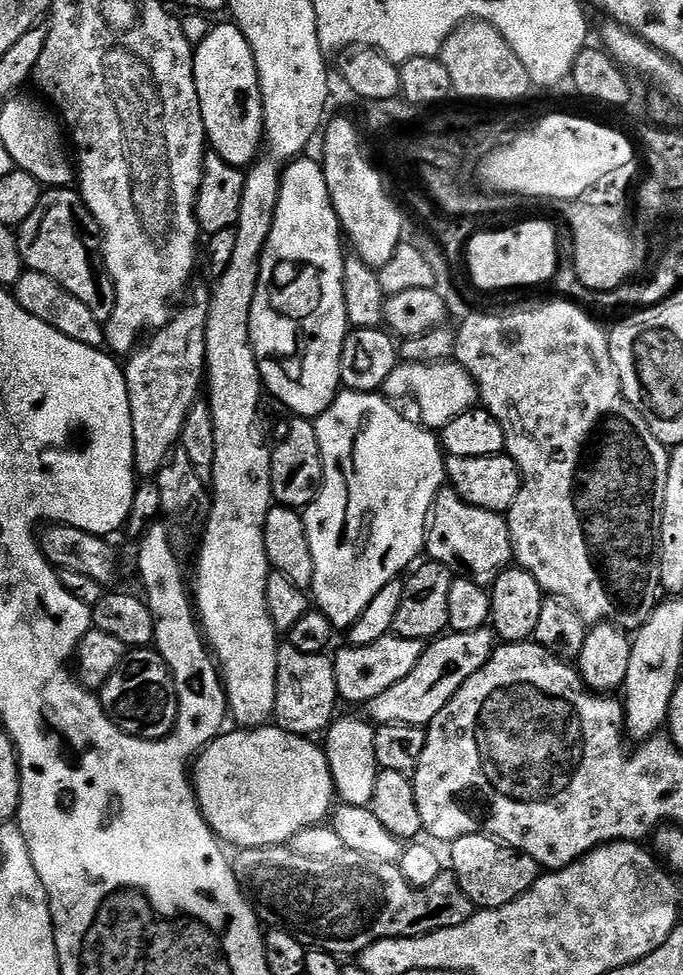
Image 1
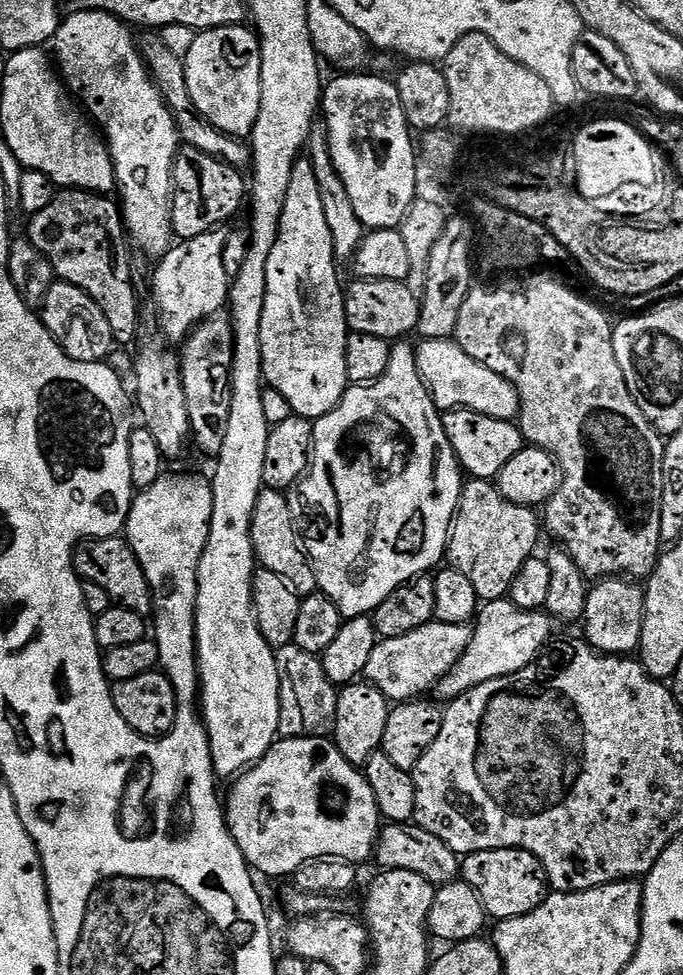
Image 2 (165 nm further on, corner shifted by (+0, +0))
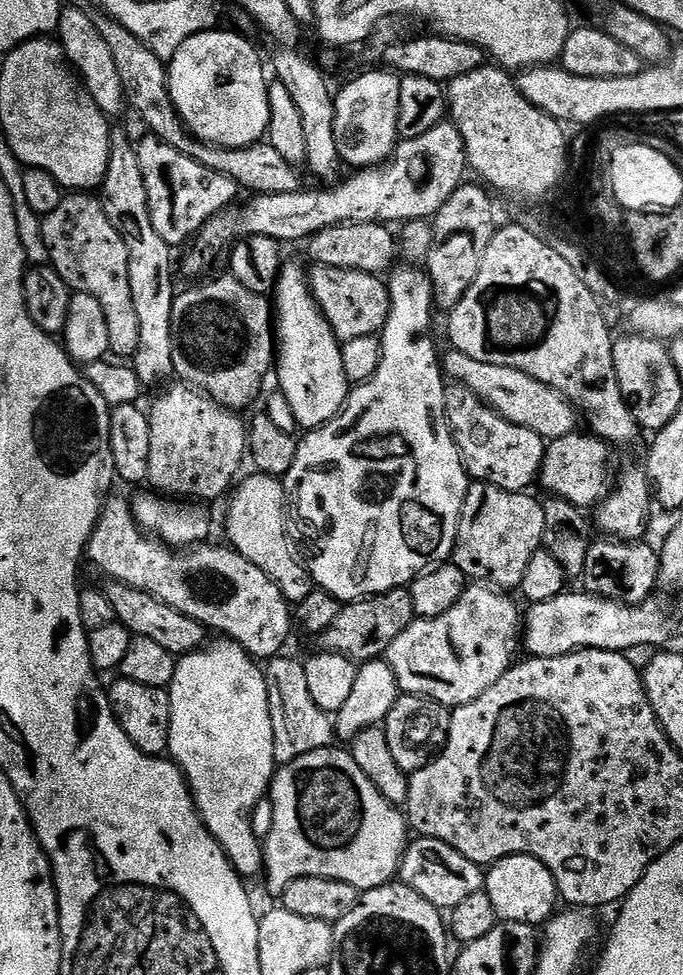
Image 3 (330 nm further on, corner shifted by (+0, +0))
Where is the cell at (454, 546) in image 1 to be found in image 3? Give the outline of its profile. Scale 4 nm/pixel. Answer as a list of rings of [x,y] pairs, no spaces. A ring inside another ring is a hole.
[[[472,482],[464,499],[464,509],[460,515],[460,525],[456,535],[456,547],[452,549],[451,563],[462,570],[462,574],[472,582],[487,582],[500,590],[519,589],[522,573],[531,556],[544,542],[544,506],[528,492],[507,492],[493,484]]]

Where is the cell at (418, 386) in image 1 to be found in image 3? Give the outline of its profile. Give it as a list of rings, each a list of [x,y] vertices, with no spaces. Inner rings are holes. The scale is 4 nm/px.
[[[448,350],[448,353],[443,353],[442,356],[442,371],[451,383],[466,386],[474,394],[478,394],[481,402],[489,404],[499,416],[518,426],[526,426],[526,430],[534,430],[534,434],[541,436],[545,442],[557,440],[577,431],[578,409],[576,405],[571,404],[558,390],[538,382],[538,378],[530,378],[530,374],[526,374],[522,370],[514,370],[506,366],[490,366],[490,362],[478,362],[478,358],[470,358],[470,354],[465,352]]]

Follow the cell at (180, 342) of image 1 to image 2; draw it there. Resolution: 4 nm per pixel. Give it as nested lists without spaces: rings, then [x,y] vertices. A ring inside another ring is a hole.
[[[213,230],[198,234],[198,238],[173,243],[165,256],[159,257],[152,280],[152,300],[156,303],[159,335],[169,342],[183,342],[202,321],[223,313],[228,307],[230,277],[222,266],[222,246],[226,246],[228,232]]]

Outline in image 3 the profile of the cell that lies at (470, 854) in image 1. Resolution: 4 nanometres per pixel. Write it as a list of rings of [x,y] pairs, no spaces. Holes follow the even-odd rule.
[[[504,856],[494,862],[484,872],[482,890],[490,894],[494,914],[500,922],[526,922],[543,926],[552,919],[558,908],[554,874],[550,874],[548,867],[533,856]]]

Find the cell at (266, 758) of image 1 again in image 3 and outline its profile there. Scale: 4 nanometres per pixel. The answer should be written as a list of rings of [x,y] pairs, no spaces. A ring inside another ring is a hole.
[[[333,746],[314,750],[310,754],[302,754],[302,758],[294,758],[294,762],[283,765],[272,778],[270,785],[272,825],[268,828],[268,840],[266,836],[262,847],[264,849],[264,872],[266,877],[268,876],[268,888],[276,894],[282,894],[286,890],[286,886],[290,886],[290,882],[294,882],[294,878],[306,878],[307,876],[350,882],[350,886],[354,886],[357,890],[377,888],[383,884],[391,884],[397,879],[400,859],[404,857],[404,849],[410,843],[410,829],[406,823],[405,813],[397,805],[386,802],[386,798],[382,798],[382,794],[378,794],[378,790],[374,790],[374,782],[370,782],[370,778],[366,778],[366,774],[362,774],[362,770],[358,770],[358,762],[354,762],[351,751],[344,749],[343,752],[339,747]]]

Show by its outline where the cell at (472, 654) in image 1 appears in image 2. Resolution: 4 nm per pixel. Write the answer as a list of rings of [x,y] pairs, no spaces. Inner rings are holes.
[[[507,598],[487,601],[476,614],[472,641],[466,646],[462,658],[458,658],[456,665],[436,685],[435,695],[440,695],[441,701],[451,702],[474,686],[482,686],[482,682],[490,682],[494,678],[502,678],[522,670],[548,647],[554,636],[552,627],[552,617],[543,610],[521,612],[520,608]]]

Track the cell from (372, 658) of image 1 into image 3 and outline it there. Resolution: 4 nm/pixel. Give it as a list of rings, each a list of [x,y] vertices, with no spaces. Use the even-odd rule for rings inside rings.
[[[472,582],[465,587],[456,605],[446,610],[446,614],[433,620],[413,620],[409,628],[402,630],[402,634],[390,642],[386,653],[388,665],[390,670],[394,670],[394,678],[401,693],[428,696],[439,704],[448,705],[449,709],[474,702],[474,698],[486,694],[486,690],[490,690],[498,678],[506,675],[510,665],[517,659],[516,648],[518,652],[522,640],[522,608],[520,612],[519,606],[508,596],[511,595],[487,583]]]

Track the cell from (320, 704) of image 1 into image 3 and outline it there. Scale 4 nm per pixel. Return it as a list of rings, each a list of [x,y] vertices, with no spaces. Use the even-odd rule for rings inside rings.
[[[281,654],[266,664],[268,678],[268,701],[270,702],[270,726],[274,726],[274,758],[283,766],[310,754],[314,750],[333,747],[336,740],[334,720],[329,713],[320,709],[310,694],[306,682],[306,670],[298,659],[291,660],[288,654]]]

